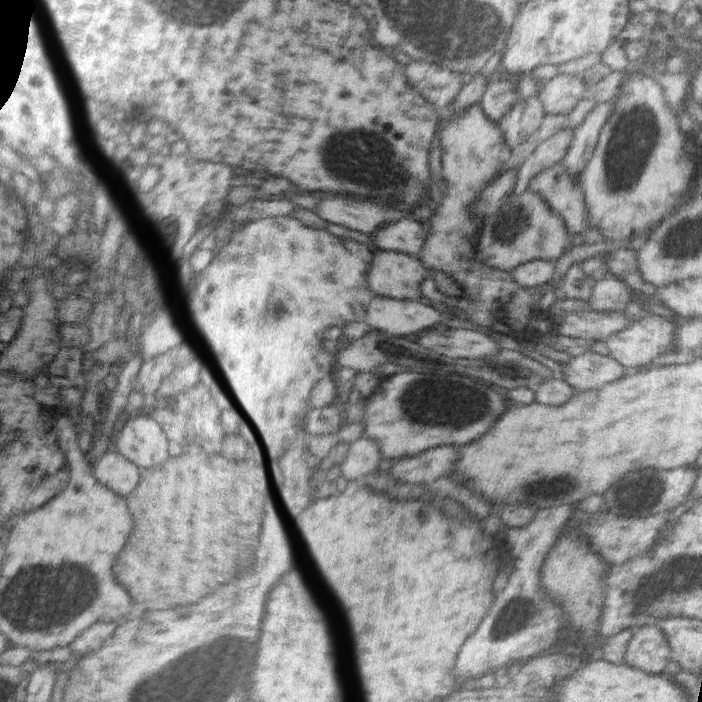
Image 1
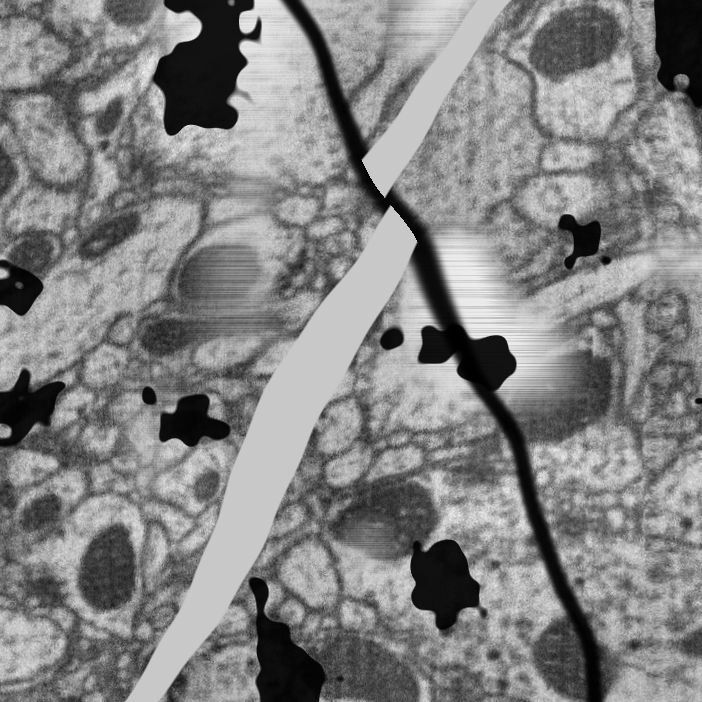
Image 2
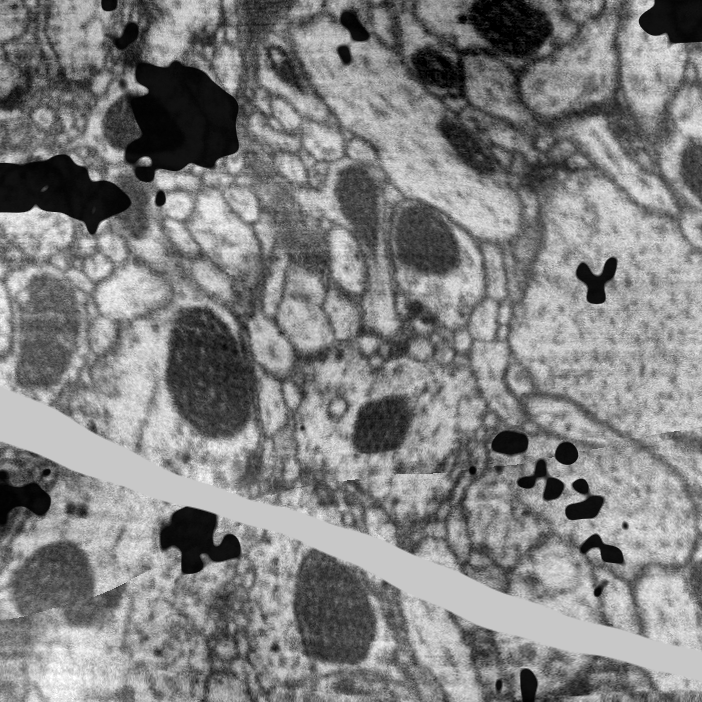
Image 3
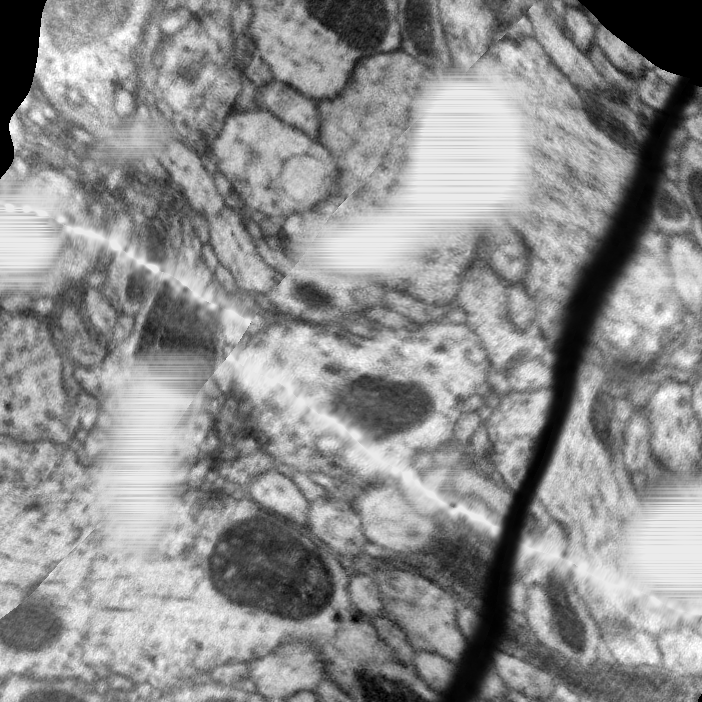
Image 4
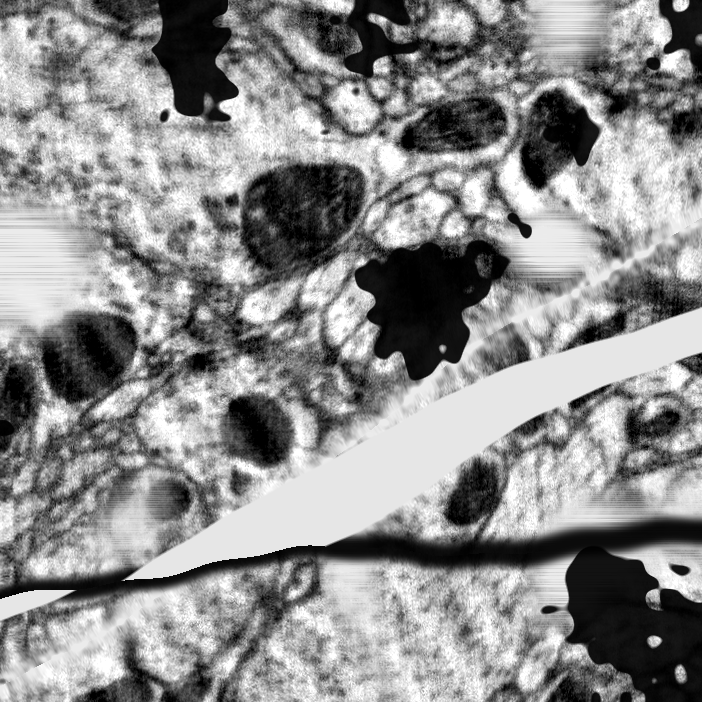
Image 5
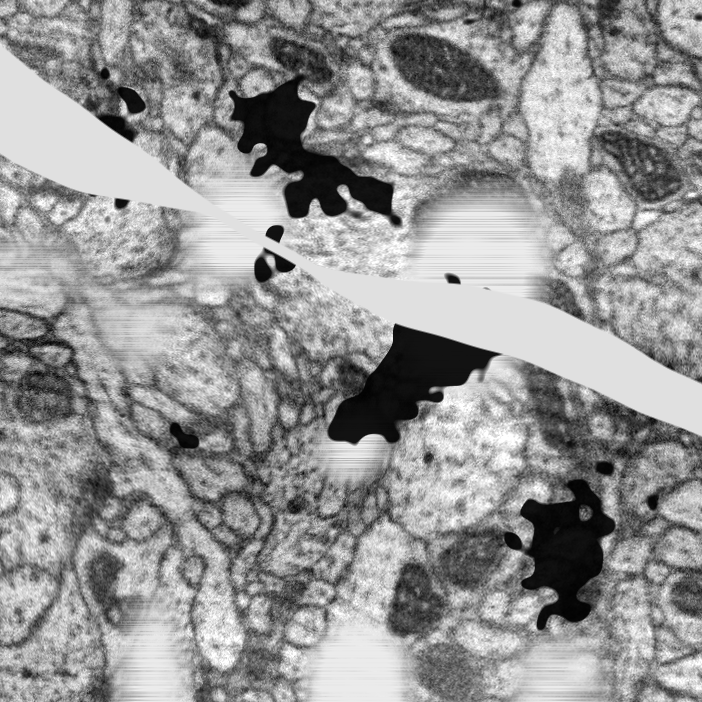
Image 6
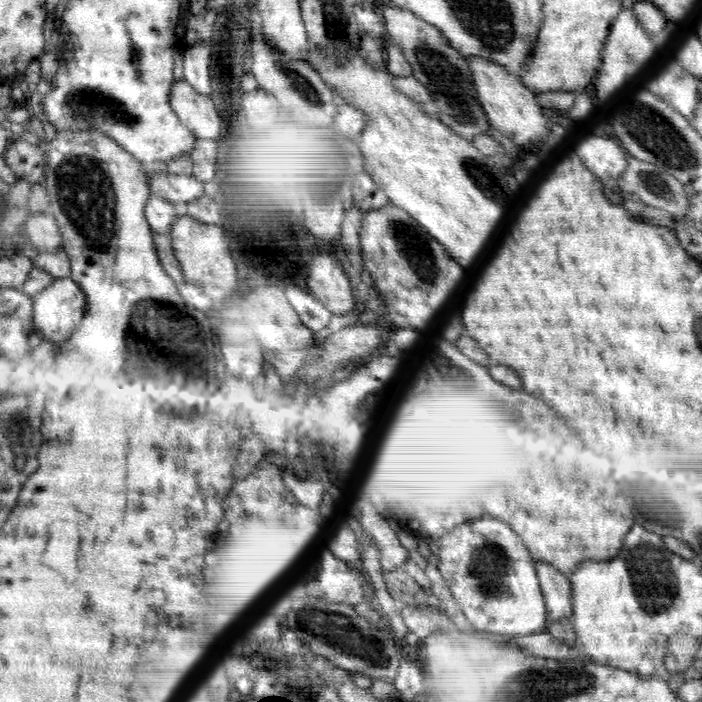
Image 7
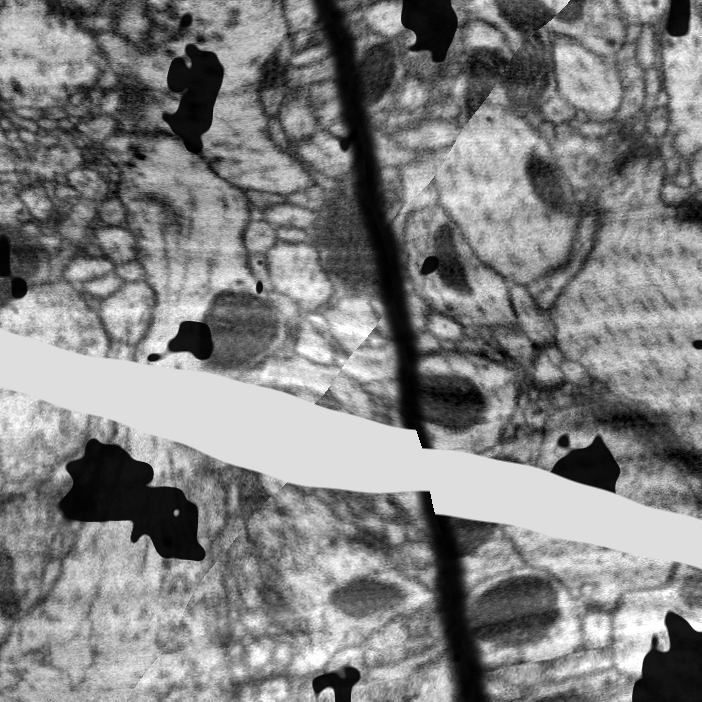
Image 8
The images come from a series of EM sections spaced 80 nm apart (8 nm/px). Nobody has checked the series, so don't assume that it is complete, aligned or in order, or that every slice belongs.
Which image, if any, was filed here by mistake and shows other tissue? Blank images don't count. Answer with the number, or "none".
6

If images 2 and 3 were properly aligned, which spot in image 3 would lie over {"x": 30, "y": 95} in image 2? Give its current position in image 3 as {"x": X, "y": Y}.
{"x": 603, "y": 63}

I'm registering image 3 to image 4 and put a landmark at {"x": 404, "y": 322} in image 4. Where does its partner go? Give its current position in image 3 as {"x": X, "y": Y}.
{"x": 467, "y": 446}

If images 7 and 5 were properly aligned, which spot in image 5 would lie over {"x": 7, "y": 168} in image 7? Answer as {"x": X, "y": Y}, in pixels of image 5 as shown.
{"x": 491, "y": 51}

